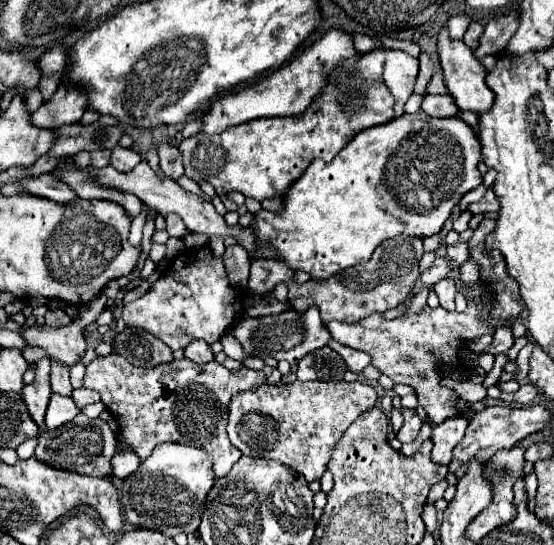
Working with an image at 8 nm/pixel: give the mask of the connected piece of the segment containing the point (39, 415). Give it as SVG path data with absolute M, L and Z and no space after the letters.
M43 357L41 361L37 361L35 365L35 381L25 385L25 389L21 391L23 401L33 417L33 421L43 427L43 417L45 417L45 409L49 403L49 395L51 395L51 387L49 387L49 367L51 359Z

